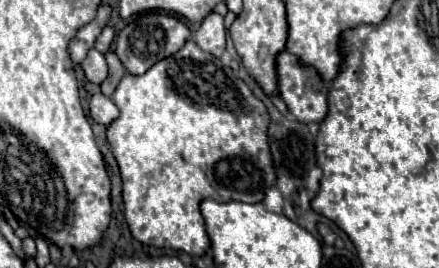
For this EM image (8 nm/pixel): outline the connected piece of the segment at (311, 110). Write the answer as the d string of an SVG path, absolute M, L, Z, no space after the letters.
M282 51L276 59L278 63L278 87L280 87L280 99L288 105L290 113L302 121L302 123L310 123L310 121L324 121L326 113L328 113L328 85L322 79L322 75L312 67L302 63L296 55Z

